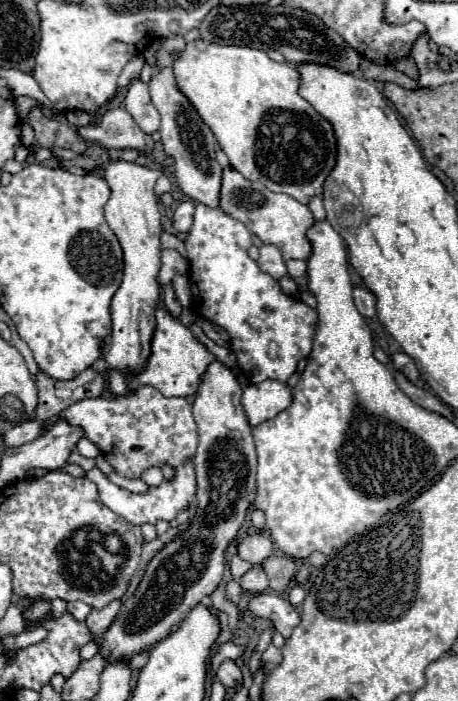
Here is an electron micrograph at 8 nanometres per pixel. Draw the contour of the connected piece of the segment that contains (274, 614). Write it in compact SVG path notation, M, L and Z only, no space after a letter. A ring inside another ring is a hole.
M275 593L251 595L249 611L255 613L257 617L269 621L275 627L275 631L279 631L285 639L301 623L299 611L287 599L275 595Z

